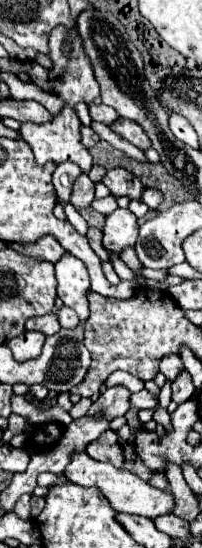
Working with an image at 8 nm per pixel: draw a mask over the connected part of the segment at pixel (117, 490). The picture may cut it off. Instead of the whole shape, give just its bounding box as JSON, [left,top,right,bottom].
[64,451,174,519]

